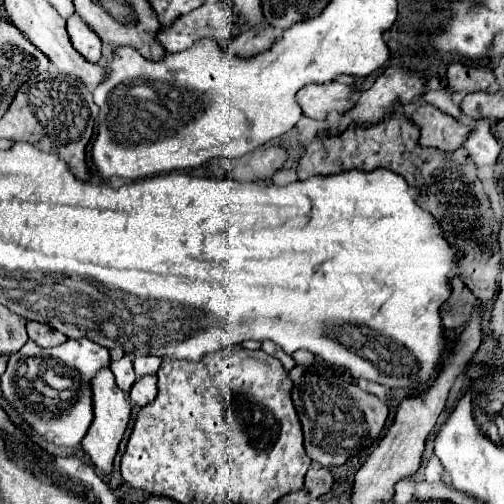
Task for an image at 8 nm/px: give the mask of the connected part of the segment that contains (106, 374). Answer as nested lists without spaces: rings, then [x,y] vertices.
[[[109,368],[99,370],[95,374],[95,378],[91,380],[91,398],[93,398],[93,422],[91,422],[85,438],[81,440],[81,446],[91,456],[93,464],[97,468],[101,468],[103,472],[111,472],[113,458],[117,454],[117,446],[119,446],[123,432],[127,428],[127,422],[129,422],[131,406],[129,406],[125,392],[121,392],[121,388],[117,388],[115,376],[111,374]]]

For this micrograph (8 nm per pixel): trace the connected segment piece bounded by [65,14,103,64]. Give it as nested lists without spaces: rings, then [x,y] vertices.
[[[73,14],[69,20],[67,20],[67,34],[69,34],[69,40],[73,44],[73,48],[87,60],[87,62],[93,62],[97,64],[101,60],[101,52],[103,52],[103,44],[99,40],[99,36],[77,16]]]

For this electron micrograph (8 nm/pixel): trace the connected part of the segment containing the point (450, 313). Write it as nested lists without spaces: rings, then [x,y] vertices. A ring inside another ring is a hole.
[[[451,276],[451,296],[447,302],[443,302],[441,316],[443,316],[443,328],[461,328],[473,314],[473,306],[477,304],[471,290],[459,280],[459,276]]]

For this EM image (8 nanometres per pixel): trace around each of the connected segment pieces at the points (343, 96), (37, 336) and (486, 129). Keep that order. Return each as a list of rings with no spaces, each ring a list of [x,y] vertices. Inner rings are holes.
[[[309,84],[297,92],[297,102],[305,116],[313,120],[325,120],[329,112],[345,114],[355,106],[353,94],[357,90],[347,84]]]
[[[27,322],[27,332],[29,332],[29,338],[41,348],[59,346],[67,340],[67,336],[63,336],[61,332],[55,332],[51,326],[39,324],[39,322]]]
[[[477,120],[475,122],[467,140],[463,142],[463,148],[469,152],[469,158],[477,166],[493,166],[497,162],[499,152],[501,152],[499,142],[491,134],[491,122],[489,120]]]

